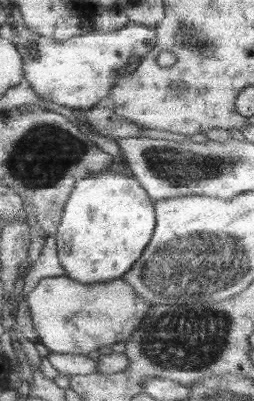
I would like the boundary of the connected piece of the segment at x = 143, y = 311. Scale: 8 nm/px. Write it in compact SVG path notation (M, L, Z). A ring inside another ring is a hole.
M69 276L42 279L28 302L40 341L51 352L80 355L98 351L104 345L127 342L155 307L128 281L84 284Z

